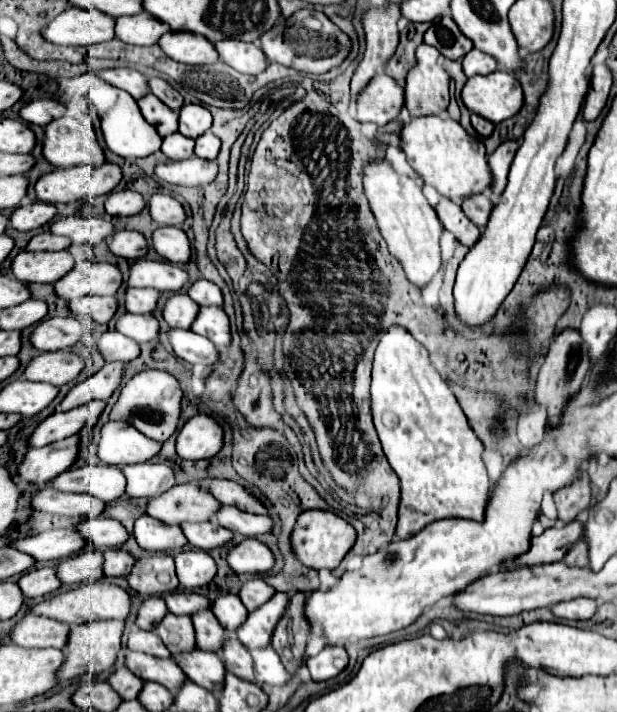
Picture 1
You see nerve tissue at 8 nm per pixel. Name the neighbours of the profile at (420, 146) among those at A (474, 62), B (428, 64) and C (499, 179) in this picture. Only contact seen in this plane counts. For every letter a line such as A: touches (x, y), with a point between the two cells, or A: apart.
A: apart
B: touches (427, 114)
C: touches (490, 172)

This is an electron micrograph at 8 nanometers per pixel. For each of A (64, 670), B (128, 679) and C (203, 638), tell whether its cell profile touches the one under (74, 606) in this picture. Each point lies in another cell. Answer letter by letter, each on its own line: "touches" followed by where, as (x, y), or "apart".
A: touches (97, 620)
B: apart
C: apart

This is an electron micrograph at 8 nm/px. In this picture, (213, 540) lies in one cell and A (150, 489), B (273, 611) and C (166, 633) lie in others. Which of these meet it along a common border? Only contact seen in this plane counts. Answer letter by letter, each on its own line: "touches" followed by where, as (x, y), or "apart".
A: apart
B: apart
C: apart

